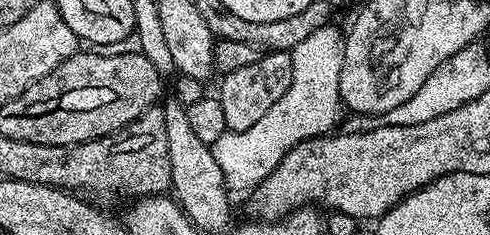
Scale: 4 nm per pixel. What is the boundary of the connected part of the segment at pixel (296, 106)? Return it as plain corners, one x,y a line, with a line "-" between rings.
333,23
325,24
291,50
292,83
288,90
284,90
284,98
275,102
272,110
268,110
260,122
248,126
248,130
226,131
216,138
212,146
214,157
216,162
220,162
224,182
231,193
249,193
260,182
264,182
264,178
268,178
276,166
280,166
288,150
305,140
333,133
339,127
338,119
344,113
340,98
340,70
344,66
346,38
343,29
334,27

